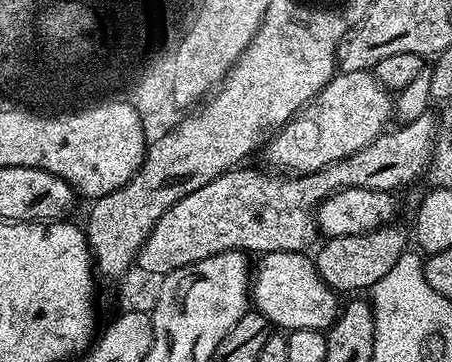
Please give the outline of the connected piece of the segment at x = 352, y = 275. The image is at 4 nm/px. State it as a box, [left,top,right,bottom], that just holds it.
[315,223,406,295]

